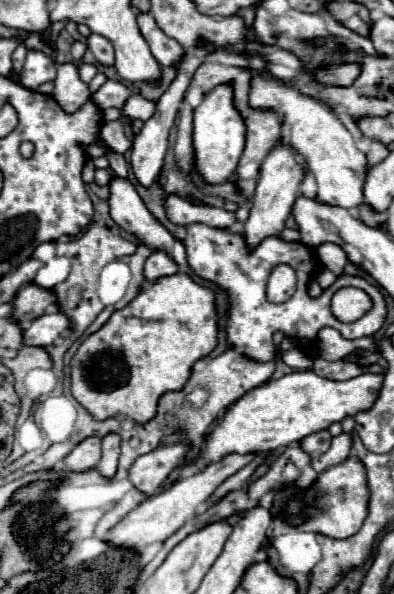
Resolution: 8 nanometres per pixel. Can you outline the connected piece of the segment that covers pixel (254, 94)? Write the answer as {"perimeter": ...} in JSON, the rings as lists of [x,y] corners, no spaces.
{"perimeter":[[[268,67],[252,69],[248,105],[262,111],[274,111],[280,115],[282,123],[290,125],[290,145],[306,159],[306,167],[316,177],[316,199],[320,203],[354,209],[364,201],[362,185],[366,179],[366,155],[356,149],[354,137],[330,109],[288,85],[284,79],[274,77]]]}

